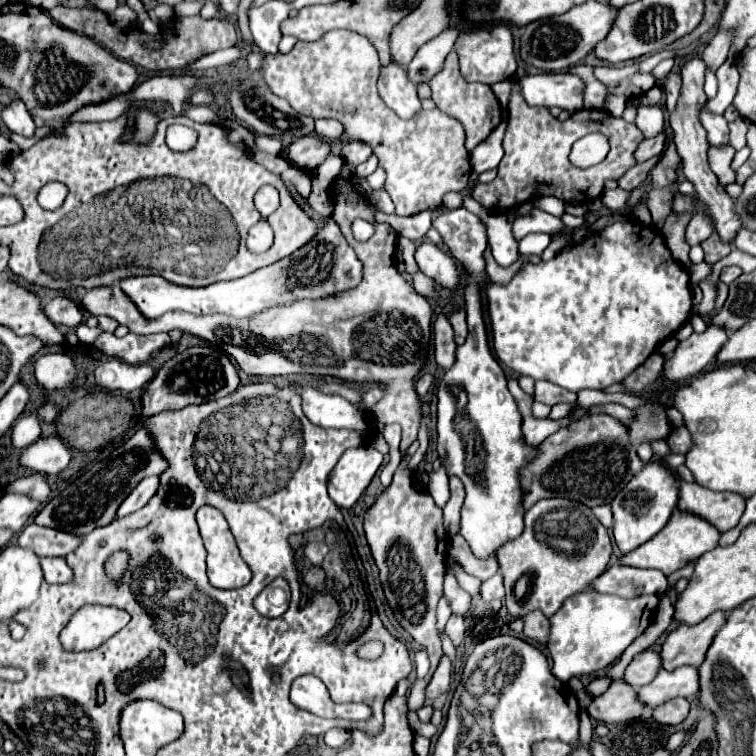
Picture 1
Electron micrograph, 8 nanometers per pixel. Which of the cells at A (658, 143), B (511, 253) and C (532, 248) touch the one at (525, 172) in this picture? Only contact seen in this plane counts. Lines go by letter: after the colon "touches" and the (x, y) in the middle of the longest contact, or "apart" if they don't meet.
A: touches (636, 150)
B: touches (484, 207)
C: apart

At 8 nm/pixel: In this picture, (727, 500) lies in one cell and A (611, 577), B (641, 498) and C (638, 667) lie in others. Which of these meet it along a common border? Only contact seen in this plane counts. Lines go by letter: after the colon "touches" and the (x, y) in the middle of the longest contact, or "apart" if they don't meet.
A: apart
B: touches (677, 493)
C: apart

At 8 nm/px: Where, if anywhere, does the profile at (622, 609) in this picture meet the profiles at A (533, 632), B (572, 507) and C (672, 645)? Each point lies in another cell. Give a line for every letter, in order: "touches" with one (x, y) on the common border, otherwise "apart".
A: touches (549, 632)
B: touches (566, 599)
C: apart

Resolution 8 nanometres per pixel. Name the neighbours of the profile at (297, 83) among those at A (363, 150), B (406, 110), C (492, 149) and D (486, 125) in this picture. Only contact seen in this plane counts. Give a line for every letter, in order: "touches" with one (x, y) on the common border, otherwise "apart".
A: touches (363, 142)
B: touches (392, 110)
C: touches (470, 162)
D: touches (460, 123)

